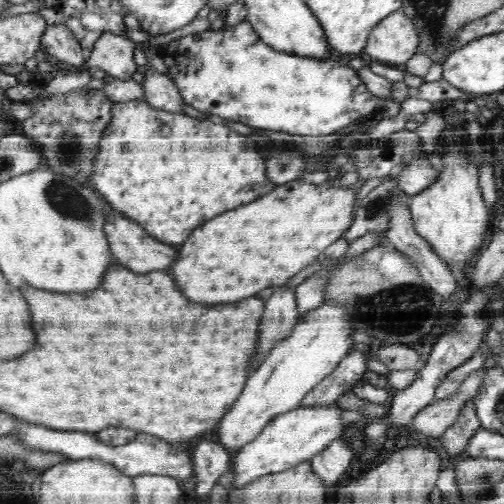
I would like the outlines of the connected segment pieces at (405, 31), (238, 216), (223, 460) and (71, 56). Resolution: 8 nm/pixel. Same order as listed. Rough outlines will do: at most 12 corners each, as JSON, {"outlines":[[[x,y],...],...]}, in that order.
{"outlines":[[[401,9],[383,18],[363,52],[391,66],[418,52],[419,31]],[[299,179],[208,220],[172,274],[200,304],[284,286],[344,238],[353,187]],[[200,440],[194,449],[195,493],[207,495],[228,472],[231,451]],[[67,25],[46,26],[40,42],[60,66],[86,68],[82,45]]]}

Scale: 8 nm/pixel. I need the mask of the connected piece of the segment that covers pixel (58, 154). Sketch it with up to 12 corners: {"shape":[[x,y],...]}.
{"shape":[[104,94],[32,104],[22,122],[46,166],[88,182],[113,117]]}

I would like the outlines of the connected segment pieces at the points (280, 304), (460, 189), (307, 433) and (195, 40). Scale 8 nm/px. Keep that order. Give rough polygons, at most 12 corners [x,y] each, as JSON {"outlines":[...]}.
{"outlines":[[[296,292],[268,298],[260,324],[254,372],[298,322]],[[478,168],[444,170],[410,196],[414,230],[459,278],[490,228]],[[298,407],[236,450],[236,488],[343,439],[344,409]],[[248,20],[158,51],[186,104],[329,135],[380,113],[348,64]]]}

